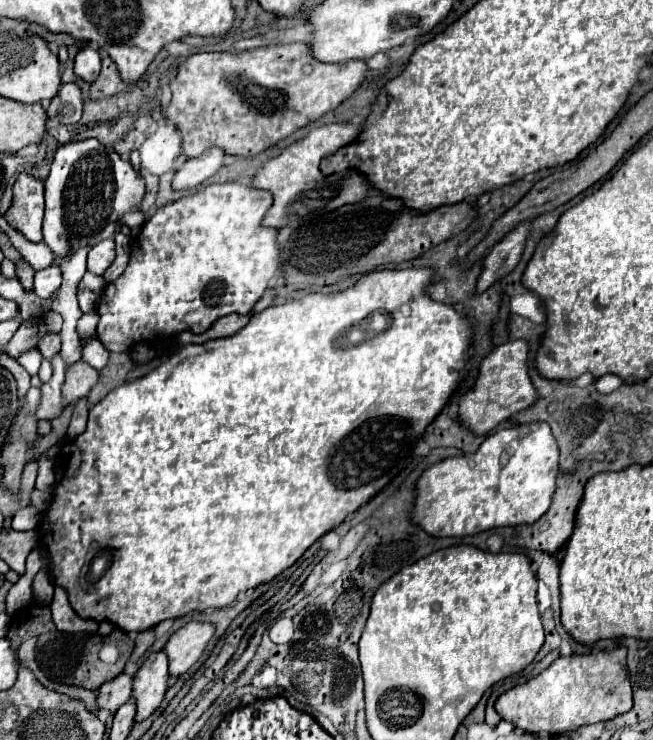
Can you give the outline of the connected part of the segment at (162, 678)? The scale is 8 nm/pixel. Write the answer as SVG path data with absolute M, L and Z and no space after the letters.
M162 651L152 653L136 671L136 681L132 683L132 701L136 703L136 723L144 721L160 707L166 693L166 683L168 683L168 657Z

